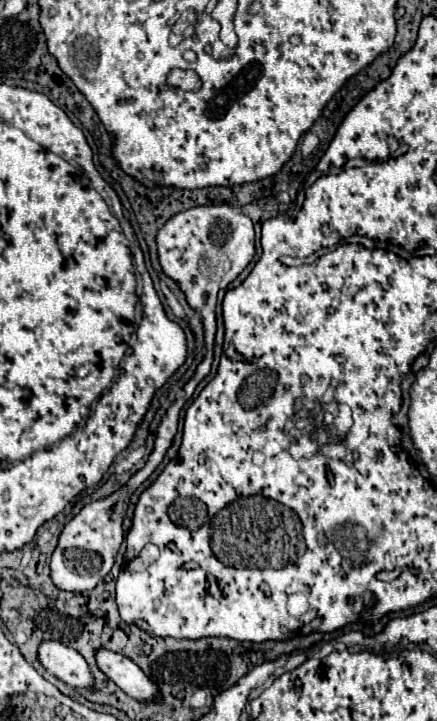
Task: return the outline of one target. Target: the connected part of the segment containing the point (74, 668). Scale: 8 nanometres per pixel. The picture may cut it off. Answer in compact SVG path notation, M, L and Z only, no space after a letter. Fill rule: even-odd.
M48 640L40 644L38 658L50 674L58 676L66 684L74 688L94 690L94 676L88 668L88 662L74 648L56 640Z

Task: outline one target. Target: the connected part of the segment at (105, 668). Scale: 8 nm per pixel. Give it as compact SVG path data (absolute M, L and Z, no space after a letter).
M100 648L96 654L100 670L124 690L128 696L140 702L160 702L160 688L152 682L130 658Z

